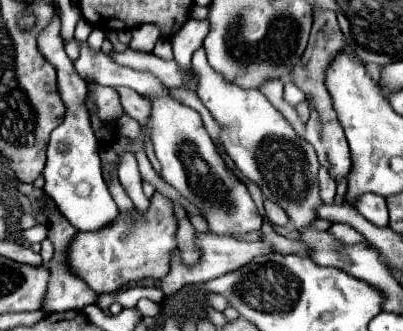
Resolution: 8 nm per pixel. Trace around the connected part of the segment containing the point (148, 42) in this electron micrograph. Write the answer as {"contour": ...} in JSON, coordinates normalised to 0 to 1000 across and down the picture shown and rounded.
{"contour":[[[350,73],[340,85],[325,91],[330,121],[325,121],[325,145],[350,151],[350,157],[375,157],[385,139],[385,121],[400,109],[400,85],[390,73]]]}

